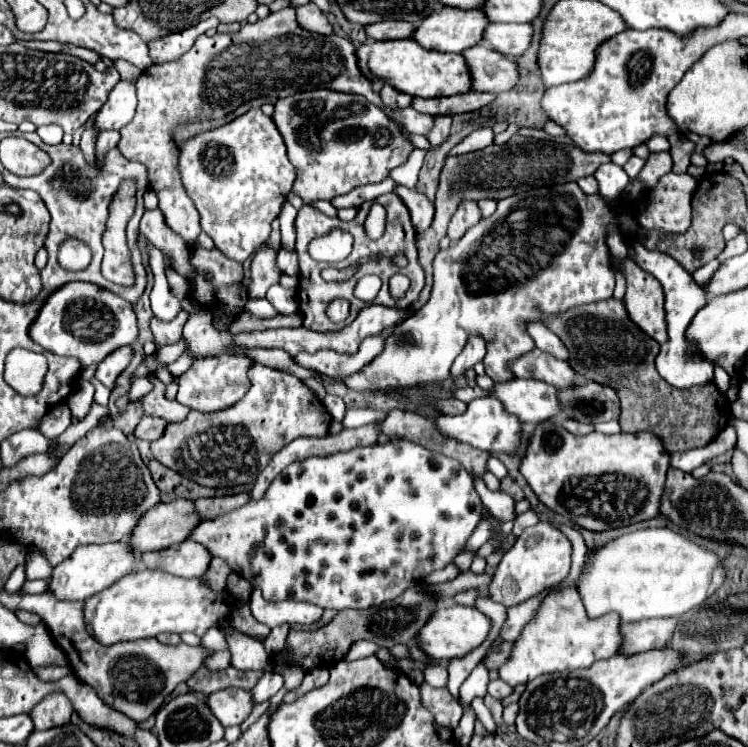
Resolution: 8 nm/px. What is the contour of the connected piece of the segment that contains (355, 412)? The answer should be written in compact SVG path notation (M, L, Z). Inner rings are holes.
M347 409L345 417L341 421L343 427L361 427L373 421L383 421L387 415L383 411L375 411L375 409Z

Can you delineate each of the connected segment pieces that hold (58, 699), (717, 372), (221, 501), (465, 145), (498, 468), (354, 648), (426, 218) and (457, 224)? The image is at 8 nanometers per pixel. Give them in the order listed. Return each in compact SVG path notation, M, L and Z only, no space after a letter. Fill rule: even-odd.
M53 691L43 701L39 701L29 715L33 717L35 729L45 731L45 729L51 729L53 725L69 723L73 715L73 705L71 701L67 701L65 693Z
M716 364L714 366L713 382L717 385L717 387L719 387L719 389L723 393L726 393L727 390L729 389L730 380L731 380L731 377L728 375L728 373L725 372L725 370L721 366Z
M243 491L237 495L221 495L221 497L209 497L209 499L197 499L197 513L201 513L201 519L213 519L217 515L229 513L241 505L245 505L251 499L251 493Z
M487 125L485 127L477 127L459 145L455 145L449 151L449 155L465 155L469 151L481 151L481 149L489 147L491 143L493 143L493 131L491 131L491 127L487 127Z
M489 457L489 461L487 461L487 469L497 477L497 479L503 479L505 475L507 475L507 469L505 469L505 465L497 459L497 457Z
M361 639L361 641L355 641L355 643L351 645L351 649L347 651L345 659L347 659L347 661L353 661L353 659L359 659L359 657L367 657L367 655L375 655L377 651L379 651L379 645L377 645L377 643Z
M397 187L395 193L405 201L405 205L409 207L411 211L411 221L415 225L415 229L421 233L425 229L431 227L431 221L433 221L433 203L417 189L407 189L407 187Z
M461 201L451 223L449 223L449 231L447 235L451 237L451 241L459 241L465 233L465 229L469 229L471 225L475 225L481 219L481 211L477 207L477 201Z

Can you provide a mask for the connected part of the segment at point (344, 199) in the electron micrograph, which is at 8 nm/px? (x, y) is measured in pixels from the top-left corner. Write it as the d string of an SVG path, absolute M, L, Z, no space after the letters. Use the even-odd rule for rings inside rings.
M387 178L381 183L359 186L345 195L333 198L331 203L338 210L346 207L358 208L364 201L372 201L382 194L393 192L397 185L391 178Z

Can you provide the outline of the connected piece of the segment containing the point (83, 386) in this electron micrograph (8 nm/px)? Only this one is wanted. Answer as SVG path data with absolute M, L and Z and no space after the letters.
M77 379L77 385L75 385L75 419L77 421L81 421L89 413L93 403L93 393L95 393L95 387L91 381Z

